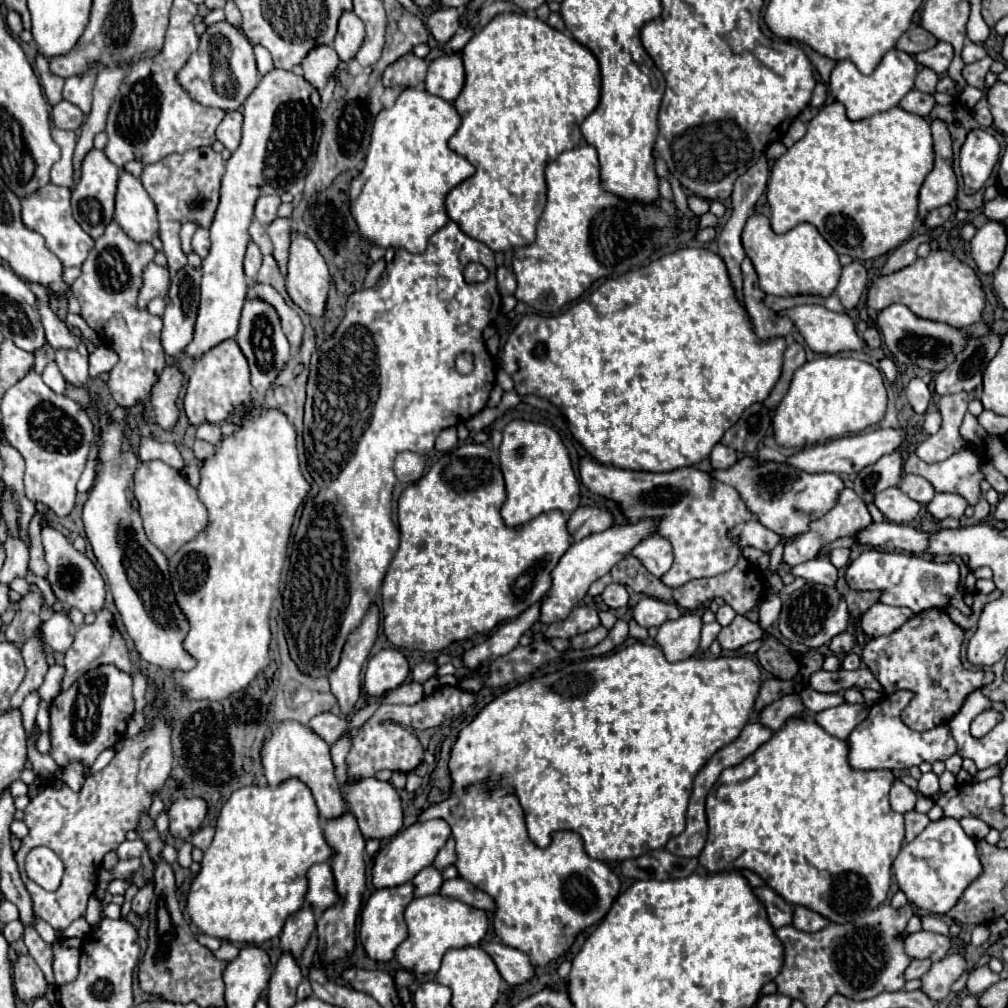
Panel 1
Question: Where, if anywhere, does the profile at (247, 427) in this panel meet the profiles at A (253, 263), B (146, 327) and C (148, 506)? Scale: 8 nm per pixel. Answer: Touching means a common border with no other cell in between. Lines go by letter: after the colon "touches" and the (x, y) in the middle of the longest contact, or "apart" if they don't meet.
A: apart
B: apart
C: touches (203, 529)

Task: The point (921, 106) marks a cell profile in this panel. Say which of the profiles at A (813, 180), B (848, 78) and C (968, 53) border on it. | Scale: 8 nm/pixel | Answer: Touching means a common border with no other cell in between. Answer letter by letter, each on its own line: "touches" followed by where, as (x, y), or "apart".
A: touches (912, 113)
B: touches (905, 95)
C: apart

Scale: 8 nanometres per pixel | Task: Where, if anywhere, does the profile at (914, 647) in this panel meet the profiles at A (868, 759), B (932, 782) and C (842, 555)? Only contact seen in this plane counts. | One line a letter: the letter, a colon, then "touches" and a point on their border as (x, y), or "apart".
A: touches (906, 706)
B: apart
C: apart

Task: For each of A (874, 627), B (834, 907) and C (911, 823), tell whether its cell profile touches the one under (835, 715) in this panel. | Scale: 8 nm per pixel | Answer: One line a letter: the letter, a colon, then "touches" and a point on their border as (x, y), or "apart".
A: apart
B: touches (827, 731)
C: apart

